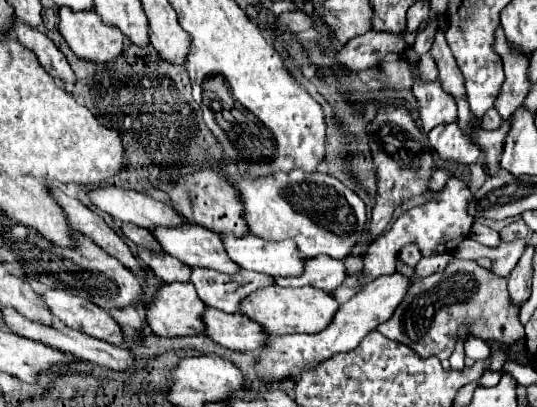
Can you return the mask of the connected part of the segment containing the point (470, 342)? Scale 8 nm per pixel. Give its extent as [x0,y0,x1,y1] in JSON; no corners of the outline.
[464,337,490,361]

